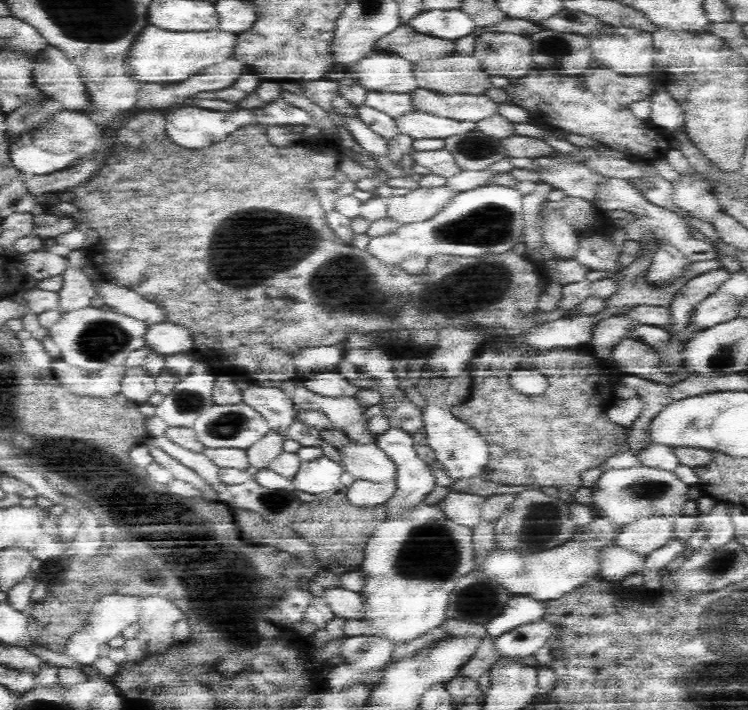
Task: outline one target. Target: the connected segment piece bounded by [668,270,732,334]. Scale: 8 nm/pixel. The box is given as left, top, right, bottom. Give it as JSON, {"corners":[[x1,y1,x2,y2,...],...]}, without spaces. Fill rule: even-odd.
{"corners":[[712,270,706,274,700,274,692,280,688,280,688,284,676,294,676,298,672,300,672,304,668,306,674,318,674,332,680,334,684,332,690,324,692,324,692,314,696,310,696,306,706,300,710,294,714,294,732,274,728,270]]}

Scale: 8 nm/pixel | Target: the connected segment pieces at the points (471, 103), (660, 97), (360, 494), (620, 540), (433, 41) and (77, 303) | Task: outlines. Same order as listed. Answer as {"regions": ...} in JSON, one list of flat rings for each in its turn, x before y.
{"regions":[[[416,88,412,92,412,102,418,110,452,120,478,122,498,114,498,104,482,94,438,94,432,90]],[[666,90,664,92,654,92,652,94,650,124,666,128,670,132,676,132,676,130,680,130,686,124,686,112,674,100,674,96,668,94]],[[356,480,348,488,348,500,358,508,370,508,370,506,384,506,398,490,396,482,384,482,374,484,368,480]],[[650,516,640,518,620,530,614,544,634,550,638,554,650,554,668,542,678,542,674,534,674,516]],[[408,24,376,40,374,48,400,54,410,62,418,62,424,58,442,58,442,54,452,54,456,50,452,40,440,40,440,38,420,34,412,30]],[[76,250,68,256,68,262,70,262,68,270,62,274,64,276,64,286,58,292,62,312,88,308,90,300,94,296,98,296,98,290,94,288,94,282,84,274,84,270,80,270,82,266,88,264,86,256,80,250]]]}

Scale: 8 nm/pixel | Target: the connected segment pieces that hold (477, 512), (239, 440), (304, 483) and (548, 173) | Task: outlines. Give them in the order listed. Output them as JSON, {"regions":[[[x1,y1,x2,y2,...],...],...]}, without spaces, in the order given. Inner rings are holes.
{"regions":[[[450,492,444,500,438,502,438,506,444,510,444,514,462,524,462,526,470,526,476,528,478,524,482,524,482,508,484,508,486,498,484,496,476,496,476,494,462,494,462,492]],[[244,402,228,406,210,404,208,408,202,410,192,428,196,430,198,442,202,442,206,448,240,448,240,450,248,450,250,446,254,446,258,440,266,438,272,432,270,422,256,408]],[[318,458,312,462,302,462,298,474,292,480,292,490,302,490,310,494,322,494,340,490,340,476,344,474,344,466,330,460,330,458]],[[536,158,540,166,540,182,550,184,554,190,562,190,568,198,582,198,584,202,592,202,600,184,606,176,596,174,588,166,580,164,560,164,554,158]]]}

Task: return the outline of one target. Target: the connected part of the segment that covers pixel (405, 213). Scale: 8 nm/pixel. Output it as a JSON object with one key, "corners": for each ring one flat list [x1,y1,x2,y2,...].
{"corners":[[438,186,438,188,418,188,406,196,386,198,388,218,404,226,412,222,430,220,458,194,460,194,458,190,452,190,448,186]]}

